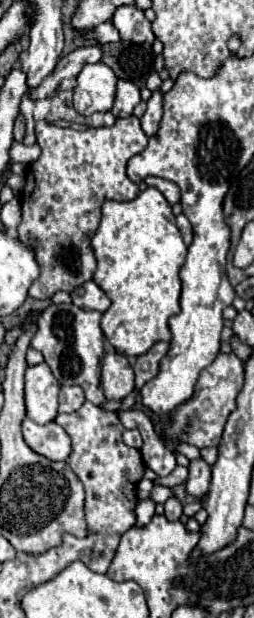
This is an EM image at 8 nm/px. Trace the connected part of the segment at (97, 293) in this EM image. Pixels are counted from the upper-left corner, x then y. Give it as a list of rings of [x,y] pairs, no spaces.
[[[86,281],[84,285],[76,287],[70,295],[72,295],[72,303],[80,309],[96,309],[104,313],[110,307],[110,299],[94,281]]]

